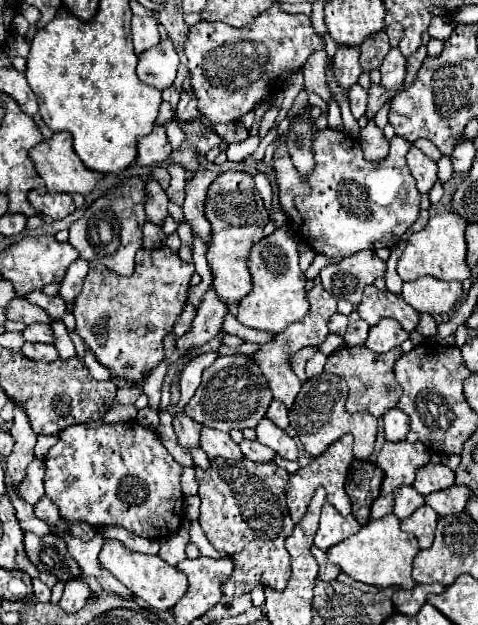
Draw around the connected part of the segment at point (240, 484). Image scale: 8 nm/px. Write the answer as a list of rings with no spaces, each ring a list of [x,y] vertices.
[[[242,457],[236,463],[228,463],[228,459],[210,459],[208,469],[194,467],[194,471],[196,471],[196,481],[200,485],[198,497],[202,501],[198,523],[204,535],[208,537],[208,541],[216,547],[216,551],[224,551],[233,557],[235,566],[232,577],[236,581],[246,581],[250,587],[260,583],[282,591],[290,577],[290,555],[284,549],[284,539],[292,533],[294,527],[284,495],[284,487],[288,483],[286,469],[280,469],[274,461],[252,463],[250,459]]]

